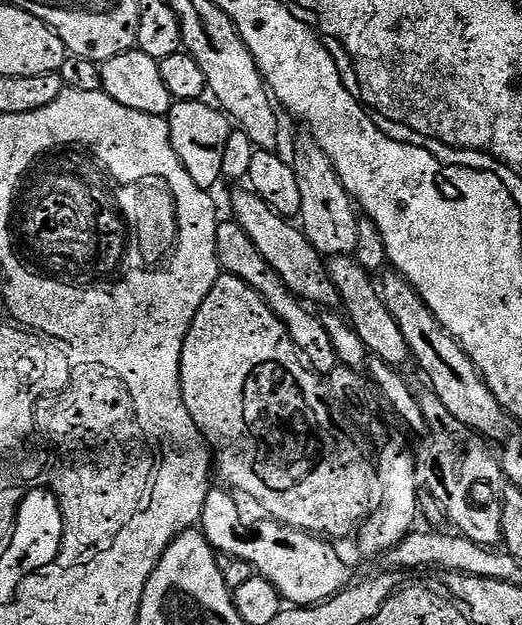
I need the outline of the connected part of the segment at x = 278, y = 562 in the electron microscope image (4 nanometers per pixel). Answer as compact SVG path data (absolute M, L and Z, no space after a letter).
M211 489L205 497L201 520L204 537L220 556L232 555L256 567L259 570L256 572L277 589L280 600L296 607L312 607L314 603L324 603L326 599L333 598L352 582L353 576L346 561L339 556L337 548L326 543L326 538L274 521L266 521L256 531L250 531L243 524L243 515L235 504L236 496L230 490L222 490Z

